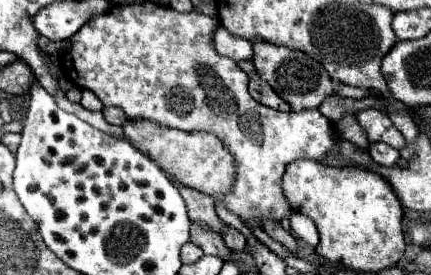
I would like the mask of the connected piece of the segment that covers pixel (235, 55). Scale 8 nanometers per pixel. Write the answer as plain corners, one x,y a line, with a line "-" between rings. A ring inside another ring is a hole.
222,25
216,27
216,31
212,33
212,41
214,41
214,49
218,55
230,57
234,61
242,61
242,59
252,59
252,45
250,41
230,35

